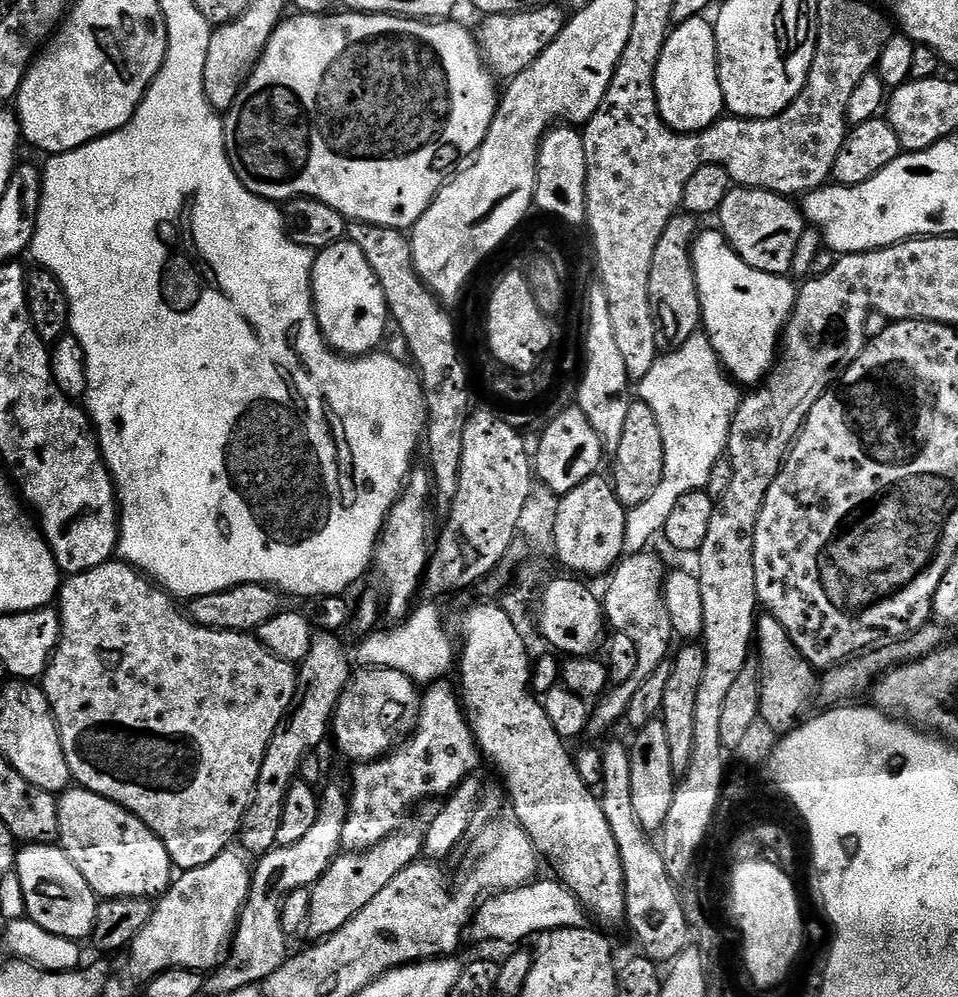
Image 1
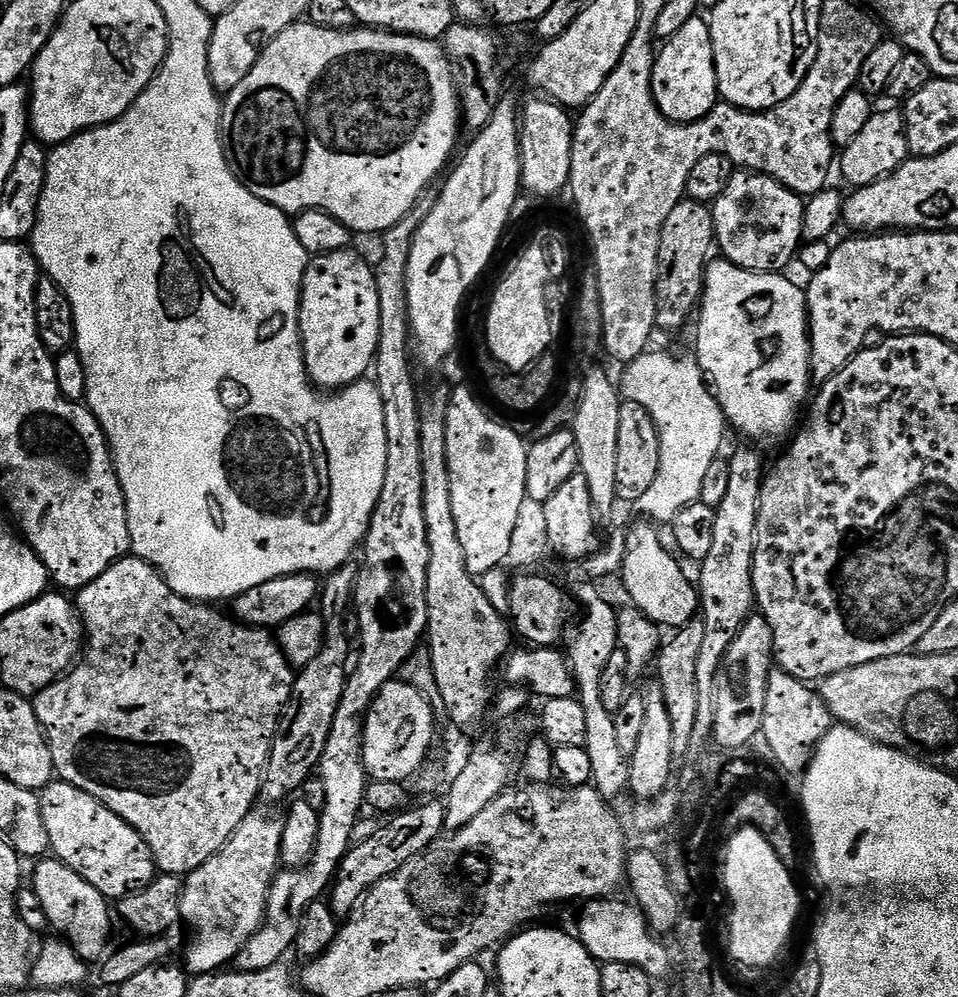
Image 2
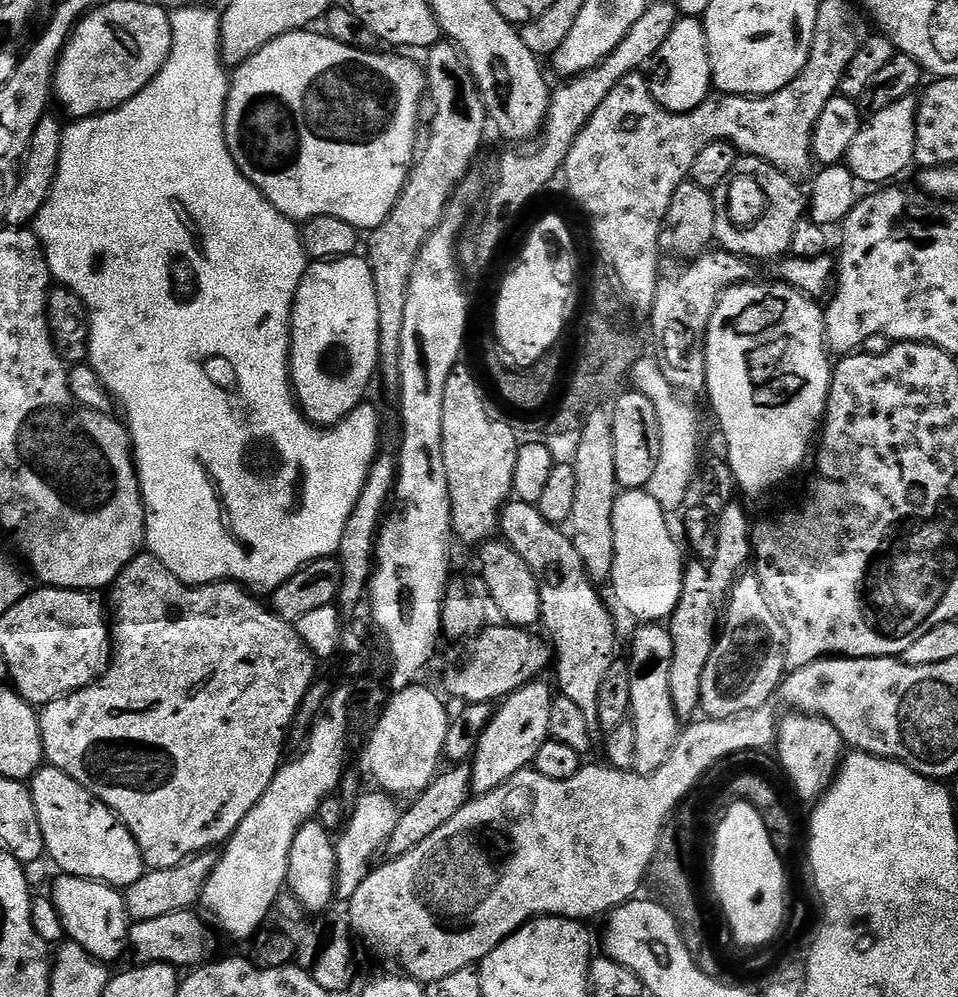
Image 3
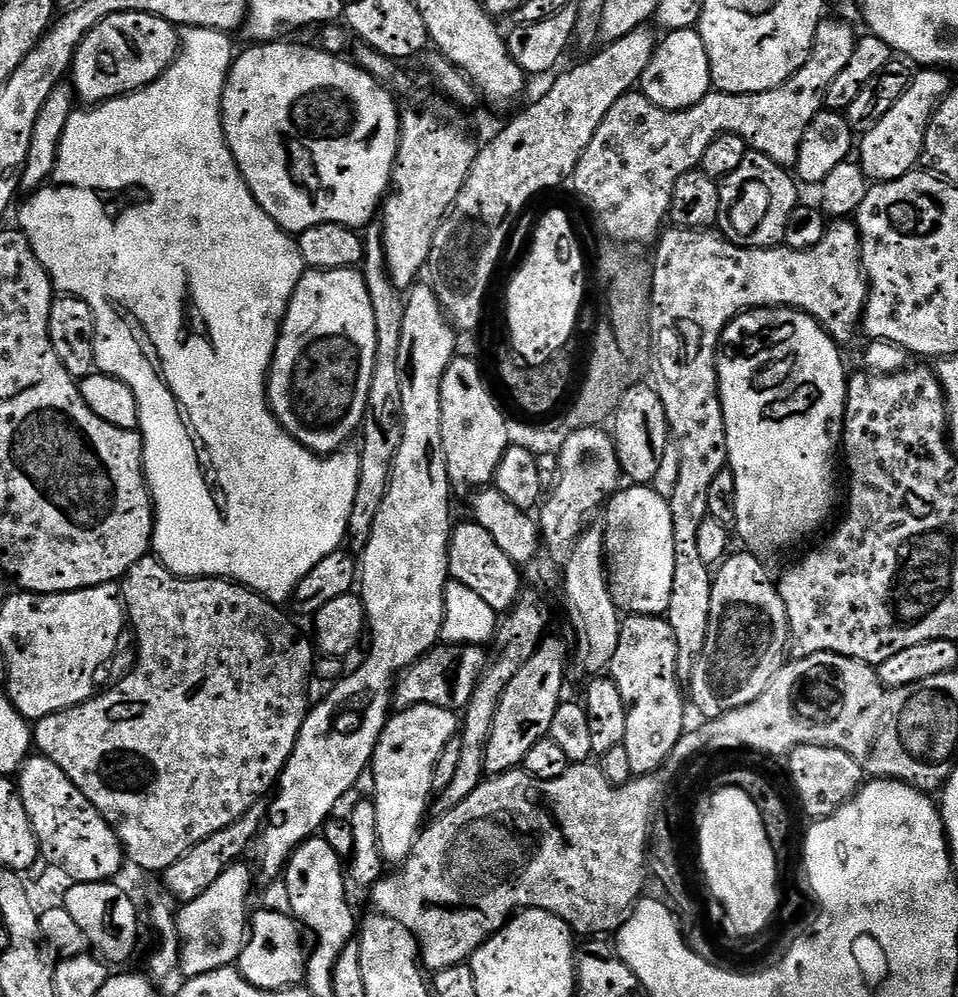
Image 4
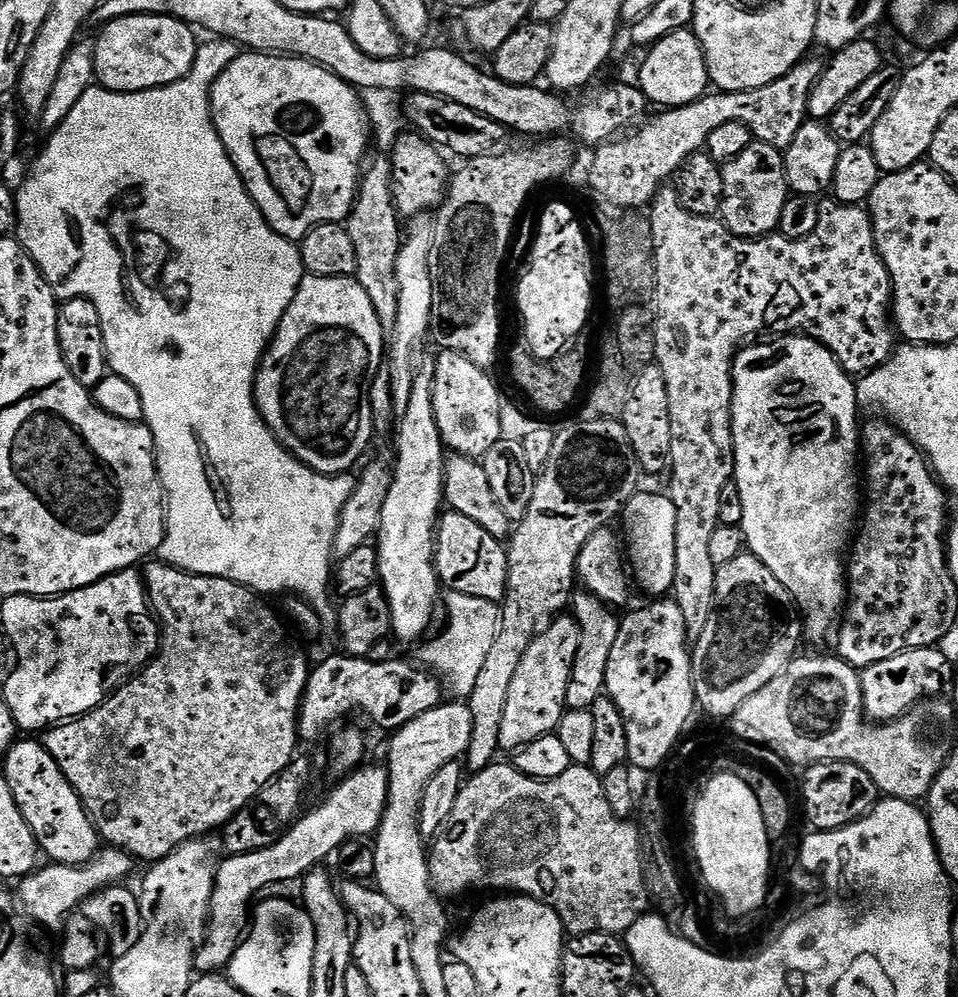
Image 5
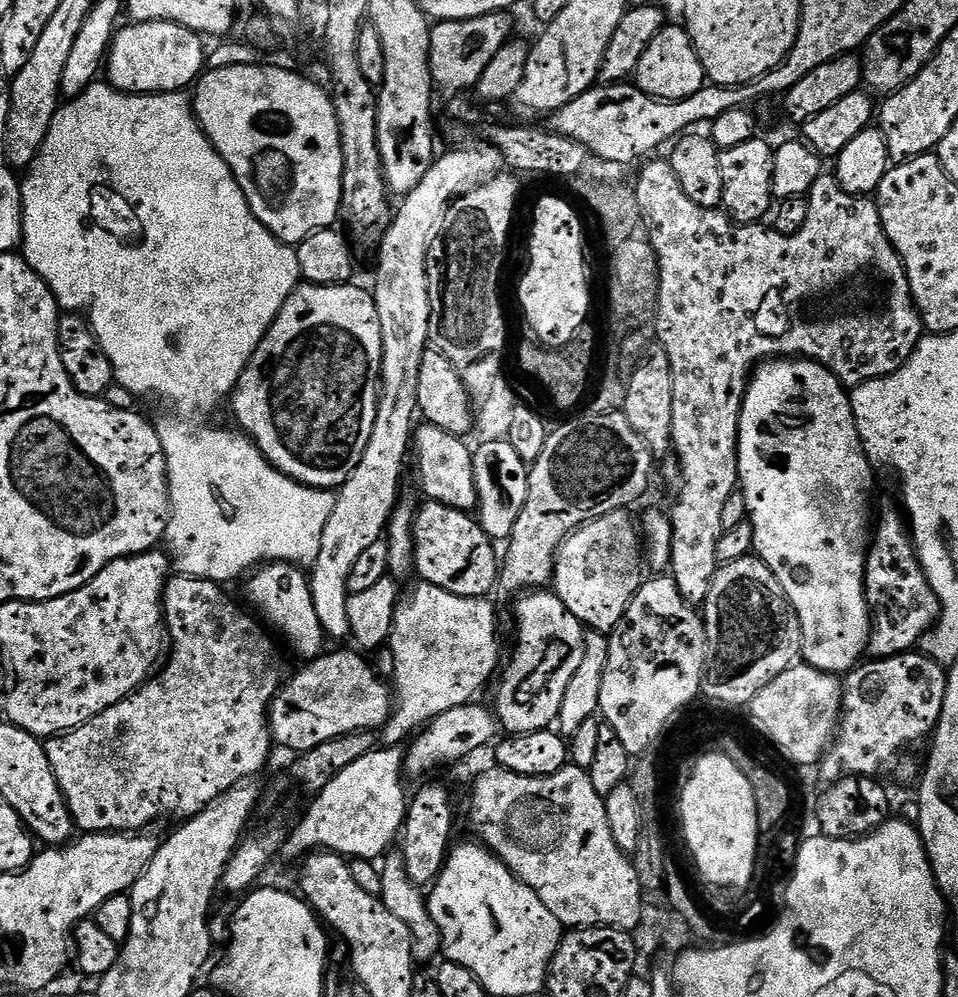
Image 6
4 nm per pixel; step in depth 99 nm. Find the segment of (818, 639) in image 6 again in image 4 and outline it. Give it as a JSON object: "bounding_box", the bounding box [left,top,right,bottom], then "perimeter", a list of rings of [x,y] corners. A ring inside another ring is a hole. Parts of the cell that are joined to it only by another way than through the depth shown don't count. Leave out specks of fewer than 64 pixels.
{"bounding_box":[716,308,849,558],"perimeter":[[[750,308],[747,312],[740,313],[735,316],[726,326],[726,330],[720,335],[720,351],[716,353],[716,369],[718,370],[718,382],[720,383],[720,401],[722,402],[722,414],[726,422],[726,446],[728,447],[728,468],[730,476],[732,472],[732,480],[736,483],[736,528],[734,524],[734,532],[745,540],[747,551],[753,554],[759,554],[761,557],[769,558],[775,552],[784,552],[787,548],[795,546],[799,540],[804,540],[807,536],[812,536],[824,523],[828,520],[828,515],[832,512],[832,507],[836,504],[836,464],[838,460],[838,449],[842,444],[844,434],[844,407],[846,406],[846,394],[848,393],[849,373],[844,373],[844,360],[840,357],[841,349],[835,340],[828,335],[828,331],[819,324],[813,316],[809,316],[806,312],[801,312],[799,308]]]}

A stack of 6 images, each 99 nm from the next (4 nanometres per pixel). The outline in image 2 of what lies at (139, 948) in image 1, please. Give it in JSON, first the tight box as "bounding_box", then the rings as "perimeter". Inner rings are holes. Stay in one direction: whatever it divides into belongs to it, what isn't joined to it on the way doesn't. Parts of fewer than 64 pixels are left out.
{"bounding_box":[180,810,283,977],"perimeter":[[[254,810],[238,826],[238,830],[226,842],[226,846],[214,858],[210,858],[198,870],[189,872],[184,880],[184,892],[180,895],[180,919],[192,927],[192,945],[188,948],[186,968],[193,977],[215,974],[231,965],[248,945],[248,940],[265,923],[268,910],[268,888],[272,878],[281,867],[280,847],[282,846],[283,819],[263,816]]]}

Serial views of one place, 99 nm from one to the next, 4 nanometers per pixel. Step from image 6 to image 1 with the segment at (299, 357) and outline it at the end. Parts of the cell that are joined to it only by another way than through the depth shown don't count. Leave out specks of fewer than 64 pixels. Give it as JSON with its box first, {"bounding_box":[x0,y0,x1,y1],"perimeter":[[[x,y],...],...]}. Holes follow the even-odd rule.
{"bounding_box":[312,238,390,356],"perimeter":[[[347,238],[319,249],[312,261],[312,304],[328,347],[341,356],[367,356],[385,343],[390,328],[382,286],[366,262],[366,254]]]}

